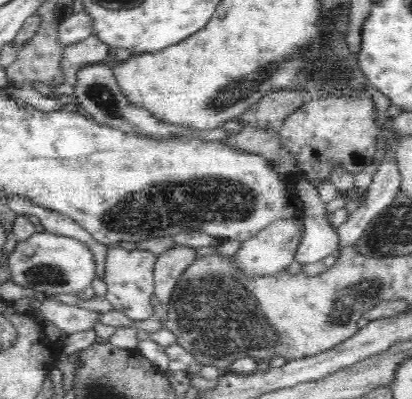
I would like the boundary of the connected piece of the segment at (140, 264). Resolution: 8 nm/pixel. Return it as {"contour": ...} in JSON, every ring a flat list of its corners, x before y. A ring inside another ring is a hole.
{"contour":[[112,245,107,251,105,261,104,282,108,290,104,295,115,310,123,312,133,321,148,319,155,308,151,305,151,296,154,295,154,264,157,256,148,250,124,250,120,245]]}

